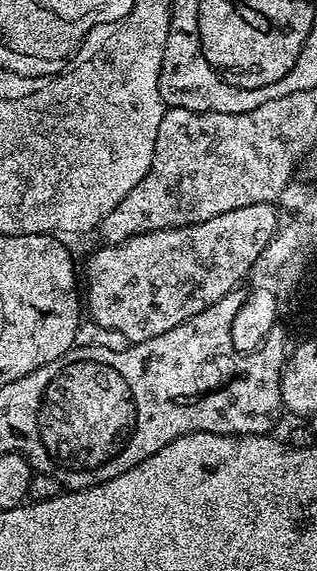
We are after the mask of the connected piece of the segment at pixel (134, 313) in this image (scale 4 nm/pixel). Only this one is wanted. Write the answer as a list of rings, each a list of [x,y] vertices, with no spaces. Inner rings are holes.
[[[273,202],[248,204],[244,208],[212,216],[191,226],[157,230],[123,242],[99,245],[99,250],[86,262],[86,274],[84,270],[85,281],[86,278],[90,281],[84,286],[89,317],[102,326],[124,332],[126,341],[130,344],[152,340],[152,336],[164,336],[164,332],[172,332],[172,328],[184,324],[184,320],[192,320],[192,316],[204,312],[204,308],[212,308],[212,304],[216,304],[224,296],[234,294],[238,290],[237,286],[251,277],[257,258],[266,250],[266,245],[278,231],[278,216],[280,217],[279,207]]]

